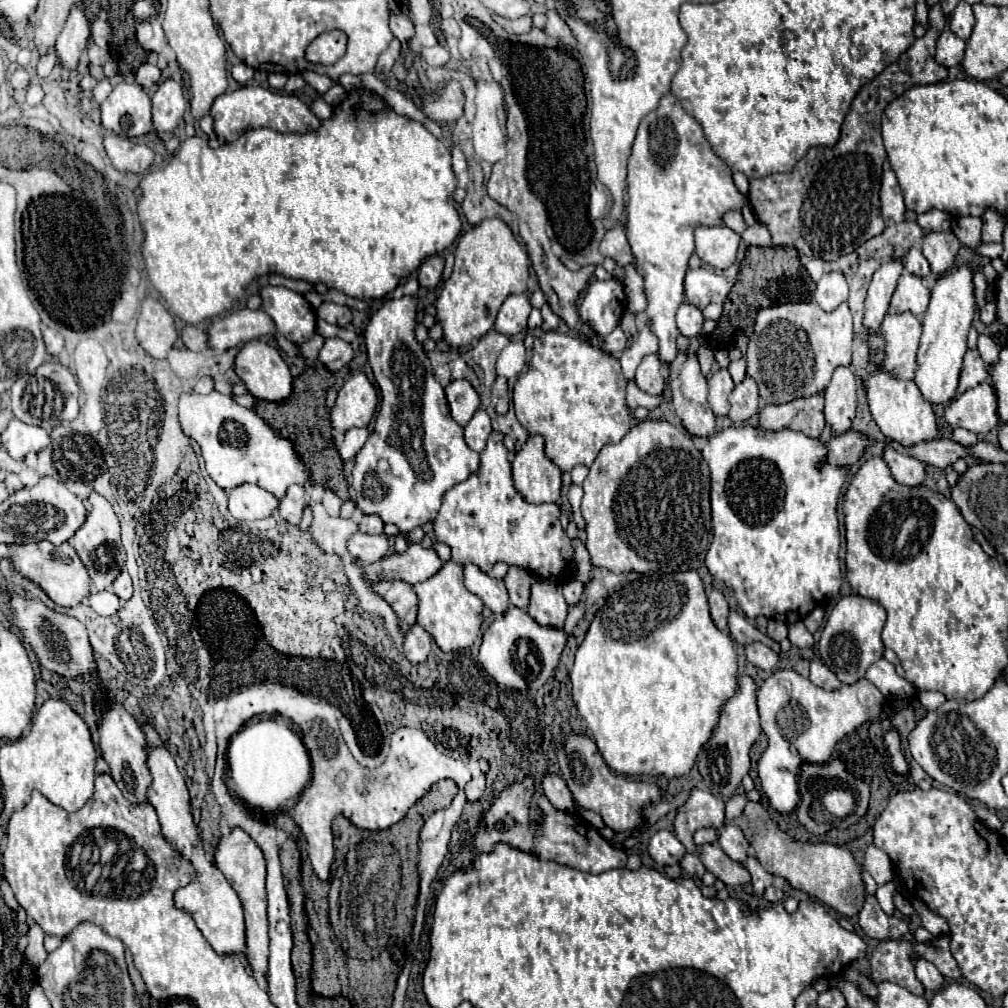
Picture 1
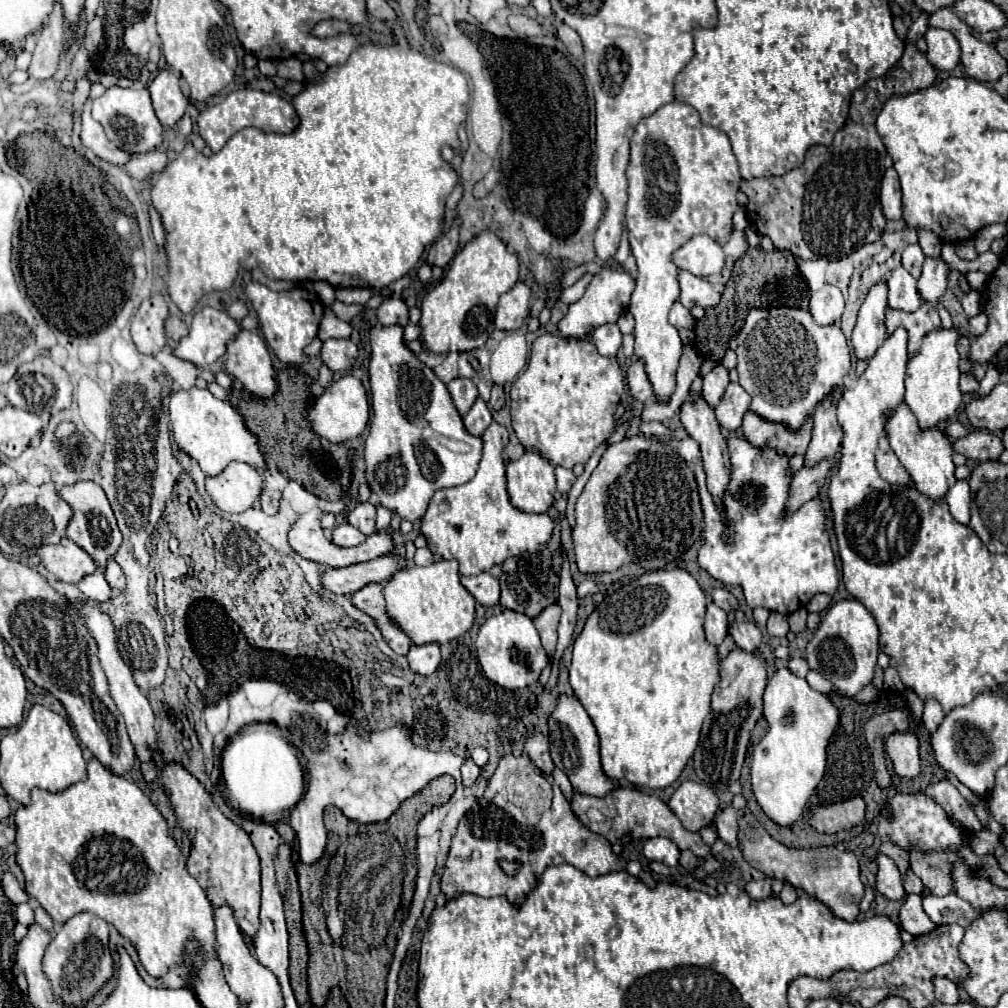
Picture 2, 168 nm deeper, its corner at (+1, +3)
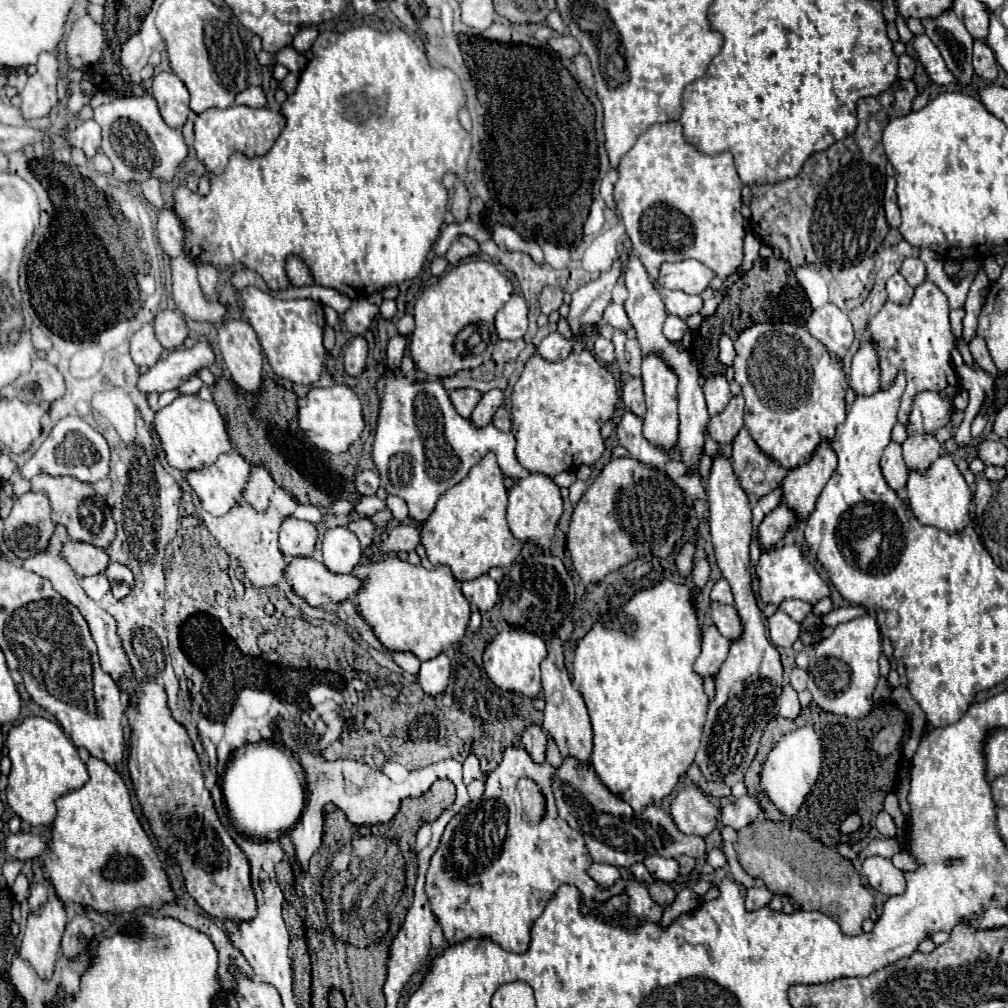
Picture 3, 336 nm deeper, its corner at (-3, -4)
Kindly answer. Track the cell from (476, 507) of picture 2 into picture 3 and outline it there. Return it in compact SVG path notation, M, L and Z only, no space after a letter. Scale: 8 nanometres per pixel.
M490 451L458 485L438 499L430 521L422 525L420 541L426 553L430 553L430 563L448 565L458 581L472 581L486 575L492 567L510 567L522 549L522 541L508 529L507 504L504 475L498 467L496 455Z

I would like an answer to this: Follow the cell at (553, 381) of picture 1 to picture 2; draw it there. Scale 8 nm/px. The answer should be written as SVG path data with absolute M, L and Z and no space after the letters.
M548 332L534 340L526 372L518 376L510 388L512 428L524 448L536 450L544 460L554 466L572 468L574 464L586 464L592 452L616 430L614 410L620 404L622 392L624 374L616 358L600 356L594 342L586 338L564 338Z

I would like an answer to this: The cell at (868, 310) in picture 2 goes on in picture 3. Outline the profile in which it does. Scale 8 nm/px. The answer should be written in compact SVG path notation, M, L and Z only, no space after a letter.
M868 337L860 343L850 367L850 387L858 395L874 393L880 387L880 365L876 343Z

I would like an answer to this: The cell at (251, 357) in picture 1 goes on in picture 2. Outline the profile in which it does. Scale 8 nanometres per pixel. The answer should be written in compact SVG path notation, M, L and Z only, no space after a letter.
M240 330L226 346L226 372L242 382L254 396L268 398L276 392L272 358L262 336L250 330Z

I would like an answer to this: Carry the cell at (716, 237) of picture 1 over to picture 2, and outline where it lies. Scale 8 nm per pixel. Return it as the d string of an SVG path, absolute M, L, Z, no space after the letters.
M694 236L680 250L672 254L672 262L678 270L688 270L696 276L718 274L724 266L724 252L708 236Z

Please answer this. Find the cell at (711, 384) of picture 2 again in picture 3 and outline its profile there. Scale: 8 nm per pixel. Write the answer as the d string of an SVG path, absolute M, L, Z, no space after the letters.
M716 375L716 377L706 379L704 397L706 397L706 407L708 407L710 415L722 413L724 407L728 405L728 401L732 399L732 393L730 393L726 377L724 375Z

